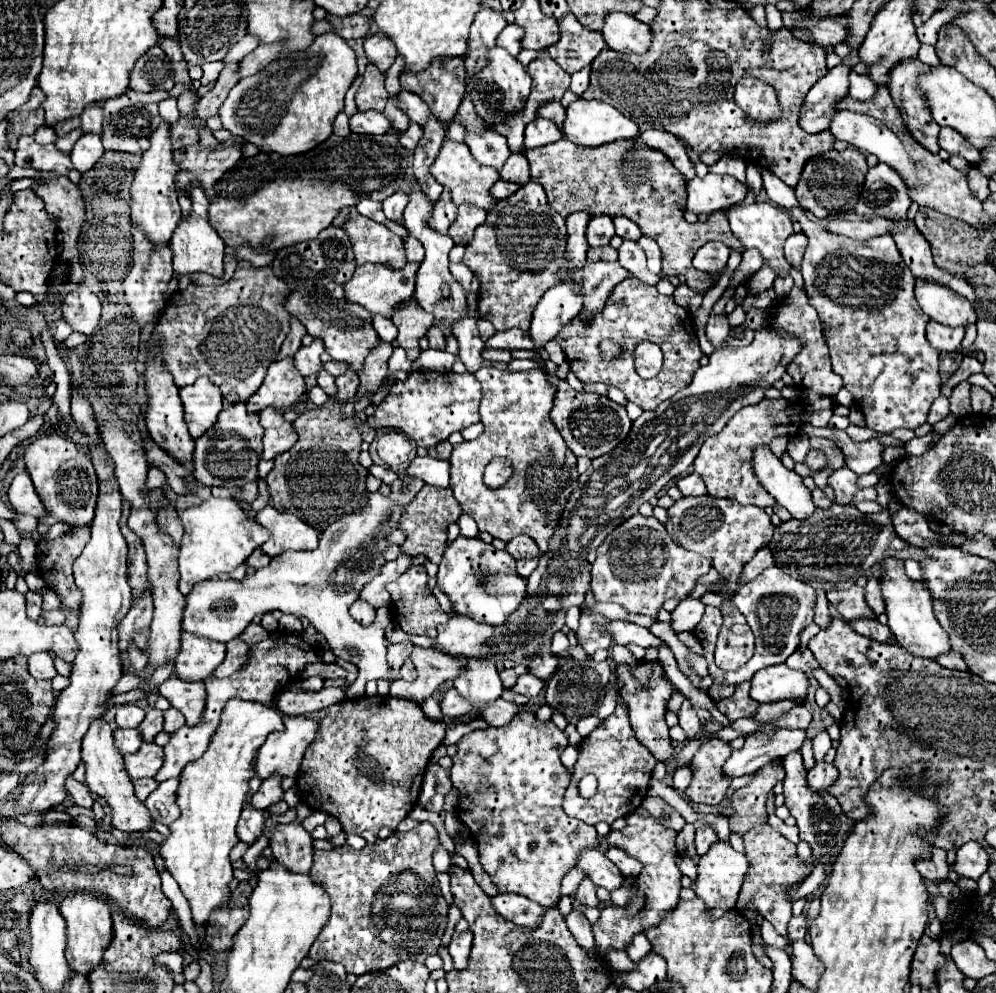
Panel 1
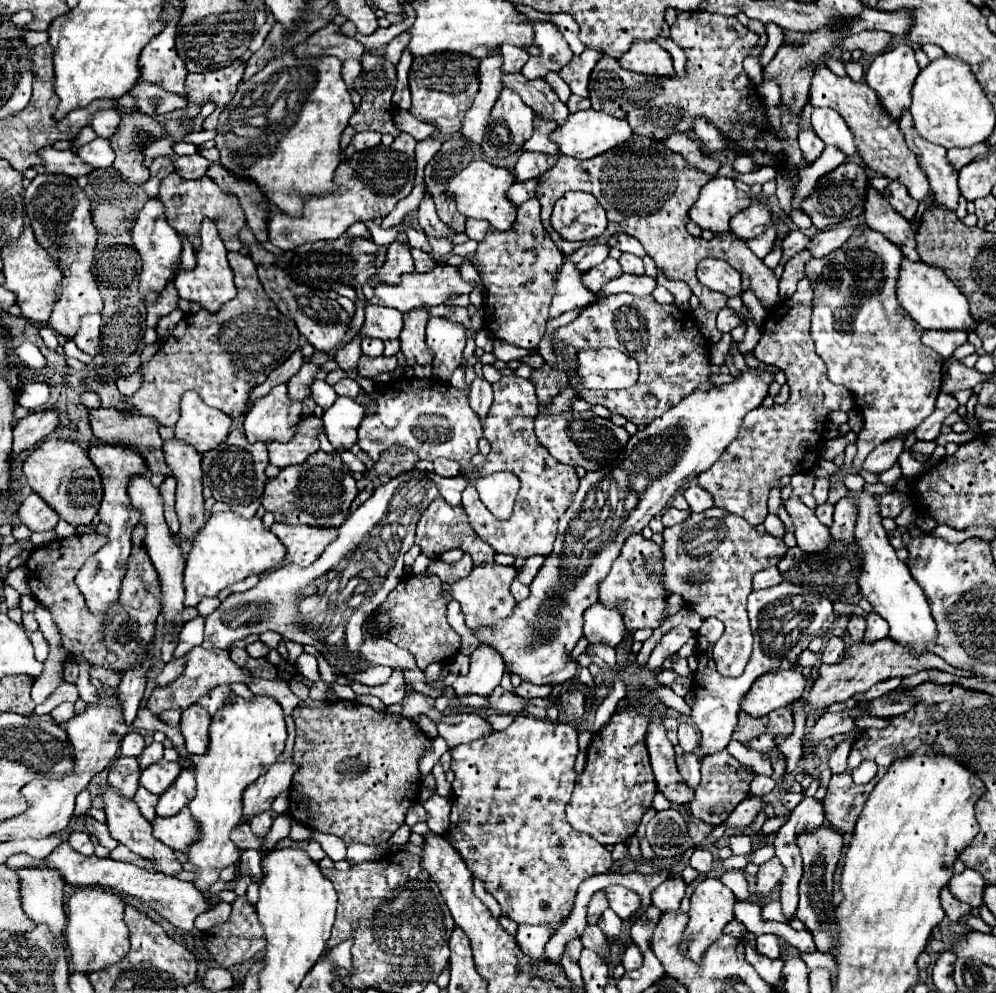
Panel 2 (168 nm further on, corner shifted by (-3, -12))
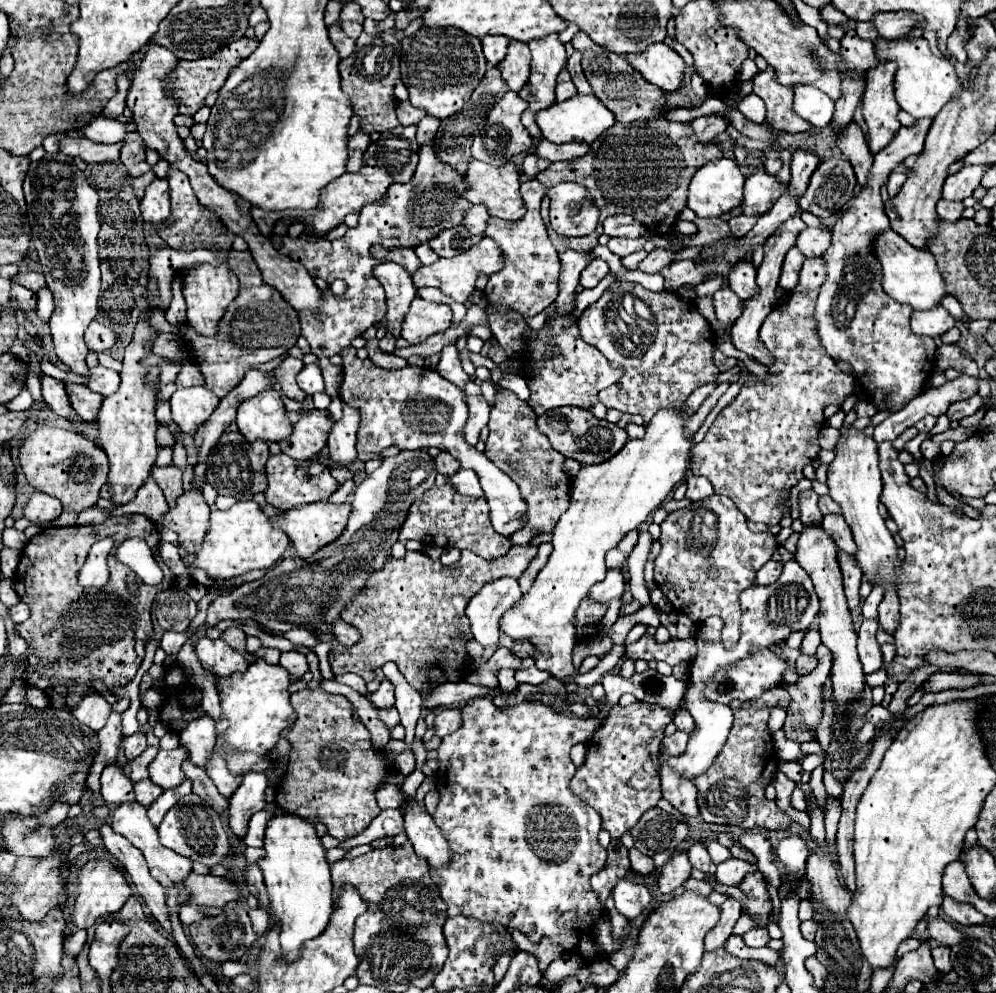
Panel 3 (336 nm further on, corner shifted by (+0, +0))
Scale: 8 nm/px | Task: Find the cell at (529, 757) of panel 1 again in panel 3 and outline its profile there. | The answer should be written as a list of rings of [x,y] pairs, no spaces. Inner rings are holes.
[[[485,696],[479,700],[471,700],[469,704],[463,706],[461,728],[457,732],[445,736],[439,750],[437,750],[439,752],[439,756],[437,756],[439,770],[435,774],[435,784],[441,794],[441,802],[433,814],[433,820],[441,828],[443,836],[447,838],[447,842],[453,850],[453,860],[451,860],[449,868],[431,870],[431,878],[439,886],[439,892],[447,904],[449,916],[457,916],[457,914],[465,916],[467,914],[467,916],[473,916],[483,922],[501,922],[507,928],[521,930],[531,942],[539,942],[543,936],[549,936],[553,942],[561,944],[565,952],[577,954],[583,960],[597,960],[603,954],[611,954],[621,948],[621,944],[615,944],[611,938],[611,924],[609,924],[607,910],[597,902],[597,896],[593,896],[593,892],[589,888],[591,874],[599,872],[607,862],[607,850],[597,842],[597,834],[601,830],[601,814],[597,810],[589,808],[589,804],[577,800],[577,796],[573,796],[573,792],[569,792],[569,780],[573,778],[573,774],[577,770],[569,758],[569,750],[577,742],[587,742],[589,736],[593,736],[593,728],[597,728],[597,724],[599,724],[597,718],[577,718],[571,714],[557,712],[555,708],[541,704],[541,702],[523,702],[523,704],[509,706],[509,708],[497,708],[491,702],[491,698]]]

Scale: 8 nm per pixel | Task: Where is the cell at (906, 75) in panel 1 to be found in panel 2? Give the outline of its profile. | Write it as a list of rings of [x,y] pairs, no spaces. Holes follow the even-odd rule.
[[[908,110],[900,118],[900,130],[906,136],[908,148],[918,156],[920,166],[930,180],[930,188],[932,188],[938,204],[950,212],[956,212],[958,200],[960,200],[960,190],[956,184],[958,170],[950,166],[950,162],[946,158],[946,150],[940,148],[938,144],[932,144],[928,140],[920,138],[920,134],[916,132],[916,128],[912,124],[912,116]]]

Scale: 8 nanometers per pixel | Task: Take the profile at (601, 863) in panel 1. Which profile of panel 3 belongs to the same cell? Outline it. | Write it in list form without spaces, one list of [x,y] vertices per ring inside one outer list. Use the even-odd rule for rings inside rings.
[[[621,878],[613,888],[613,902],[619,914],[633,920],[637,918],[651,902],[651,892],[635,878]]]

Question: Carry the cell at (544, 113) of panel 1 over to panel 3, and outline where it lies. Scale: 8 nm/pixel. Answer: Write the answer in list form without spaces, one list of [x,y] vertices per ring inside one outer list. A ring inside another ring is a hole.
[[[511,40],[507,56],[501,64],[497,64],[497,68],[501,70],[501,76],[507,82],[507,86],[511,84],[509,86],[511,90],[515,90],[515,92],[521,90],[529,78],[529,48],[527,48],[527,44],[519,42],[519,40]],[[509,74],[513,74],[511,82],[509,82]],[[517,74],[521,74],[521,76],[517,76]],[[517,80],[523,80],[523,82],[517,82]]]

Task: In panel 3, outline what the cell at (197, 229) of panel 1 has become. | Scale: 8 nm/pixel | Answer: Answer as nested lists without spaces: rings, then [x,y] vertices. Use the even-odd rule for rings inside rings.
[[[221,262],[217,266],[197,264],[189,268],[185,272],[185,288],[183,288],[183,296],[187,302],[187,324],[193,326],[203,336],[213,334],[217,320],[223,316],[225,308],[237,296],[237,292],[239,292],[239,280],[227,262]]]

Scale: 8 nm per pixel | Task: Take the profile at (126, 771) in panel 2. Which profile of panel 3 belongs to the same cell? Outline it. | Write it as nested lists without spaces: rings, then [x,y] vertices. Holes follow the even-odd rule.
[[[119,758],[105,766],[105,770],[101,774],[101,794],[103,794],[105,802],[113,802],[113,804],[123,804],[125,800],[135,800],[133,782],[123,772]]]

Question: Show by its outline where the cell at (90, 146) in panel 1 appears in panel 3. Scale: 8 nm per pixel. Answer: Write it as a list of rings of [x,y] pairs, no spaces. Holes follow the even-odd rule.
[[[99,116],[93,122],[89,122],[81,132],[91,142],[97,142],[97,144],[115,144],[115,142],[121,142],[125,138],[127,130],[125,130],[125,124],[121,124],[117,120],[111,120],[111,118]]]

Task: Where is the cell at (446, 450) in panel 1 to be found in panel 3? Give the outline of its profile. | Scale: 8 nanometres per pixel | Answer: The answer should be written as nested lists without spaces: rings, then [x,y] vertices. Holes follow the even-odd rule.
[[[439,452],[439,456],[435,458],[435,466],[437,466],[437,470],[441,472],[441,474],[445,474],[445,476],[451,476],[453,472],[457,472],[461,466],[457,464],[457,460],[449,454],[449,452]]]

